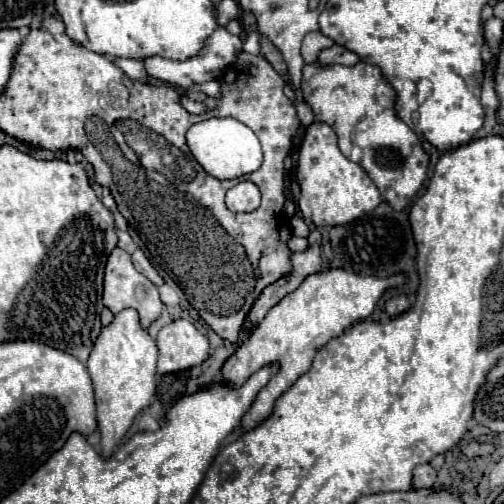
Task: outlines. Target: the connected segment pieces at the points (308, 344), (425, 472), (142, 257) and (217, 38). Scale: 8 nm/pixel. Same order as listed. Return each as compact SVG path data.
M328 270L324 274L308 276L292 294L282 298L254 328L244 344L224 362L222 366L222 382L230 388L240 388L254 372L262 366L278 366L278 372L270 378L270 382L258 392L256 400L242 416L240 428L242 432L250 432L260 426L266 418L270 418L274 410L276 398L286 392L298 376L310 370L314 354L334 336L340 336L354 322L368 318L388 286L398 286L404 282L402 274L392 278L376 278L376 276L358 276L344 270Z
M420 464L412 472L412 488L414 490L418 490L418 488L432 488L434 480L436 480L436 470L430 464Z
M140 248L132 254L132 262L134 262L134 266L138 268L138 272L142 272L152 284L156 284L156 286L162 286L162 284L164 284L162 276L160 276L158 270L150 264L150 260L146 258L146 254L144 254Z
M218 26L212 36L208 36L204 40L204 46L200 48L200 52L188 60L166 60L166 58L160 58L160 56L148 56L144 58L144 68L146 68L146 74L150 78L158 78L158 80L164 80L164 82L170 82L170 84L176 84L180 88L188 88L192 84L202 84L202 82L208 82L208 80L220 80L224 70L228 66L232 66L238 56L242 52L242 40L240 36L234 36L230 34L224 26Z

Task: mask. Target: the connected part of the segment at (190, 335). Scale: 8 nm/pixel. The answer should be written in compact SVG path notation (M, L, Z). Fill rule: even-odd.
M174 320L158 332L158 374L170 374L202 364L210 354L210 342L188 320Z

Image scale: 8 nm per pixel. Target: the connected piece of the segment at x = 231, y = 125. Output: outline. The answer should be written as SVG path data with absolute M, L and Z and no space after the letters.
M210 118L198 122L186 132L186 142L192 156L206 170L206 174L218 180L234 180L252 174L262 164L262 150L256 134L246 124L234 118Z

